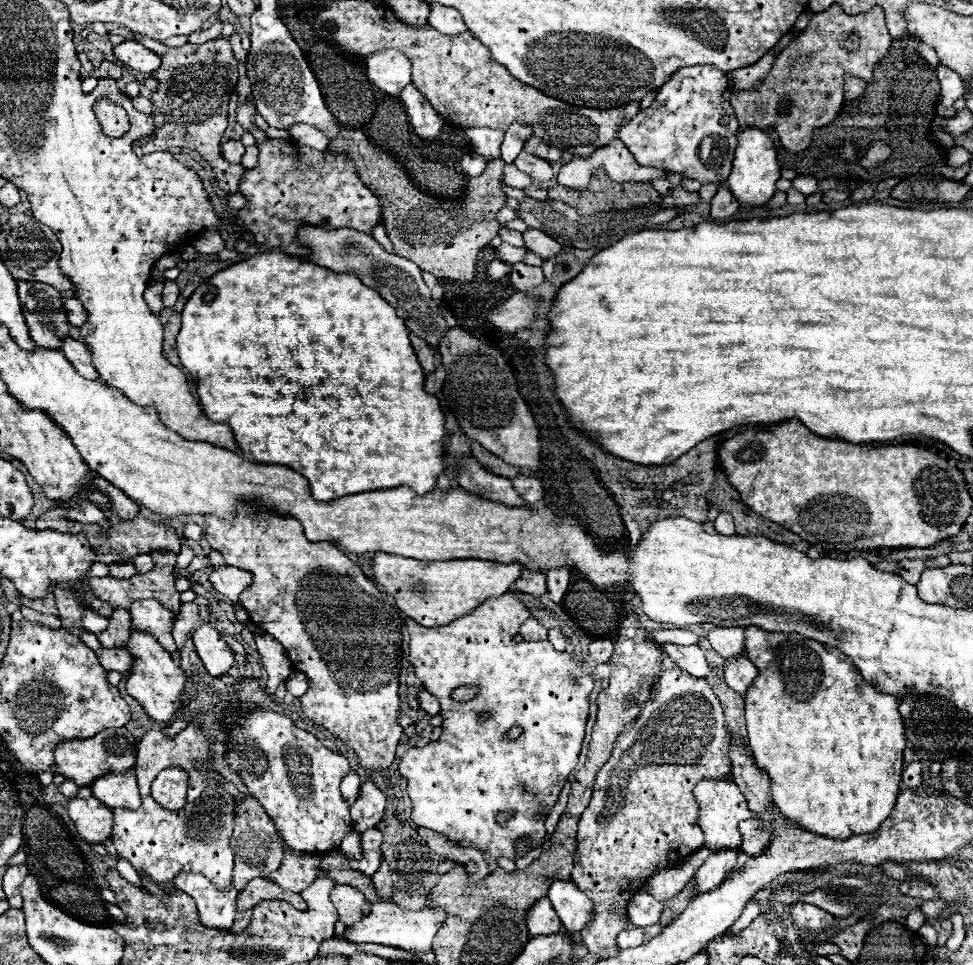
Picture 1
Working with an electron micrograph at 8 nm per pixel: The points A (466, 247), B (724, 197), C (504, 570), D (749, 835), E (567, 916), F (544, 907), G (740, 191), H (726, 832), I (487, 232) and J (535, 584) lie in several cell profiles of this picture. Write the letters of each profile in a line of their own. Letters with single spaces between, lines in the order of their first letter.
A I
B
C
D
E
F
G
H
J

